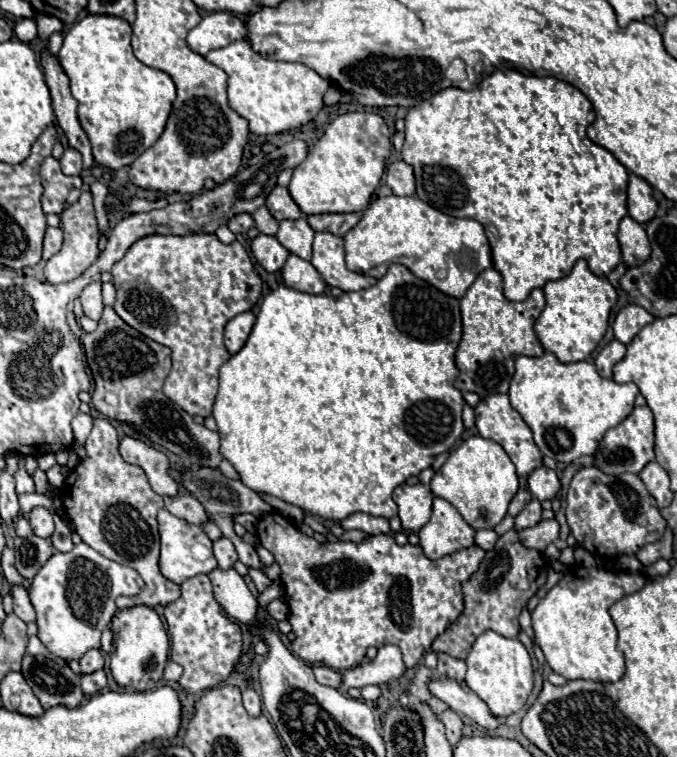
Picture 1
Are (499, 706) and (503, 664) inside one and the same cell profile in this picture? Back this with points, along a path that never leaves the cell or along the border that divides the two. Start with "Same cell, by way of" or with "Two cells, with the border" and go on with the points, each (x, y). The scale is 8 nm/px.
Same cell, by way of (509, 689)

